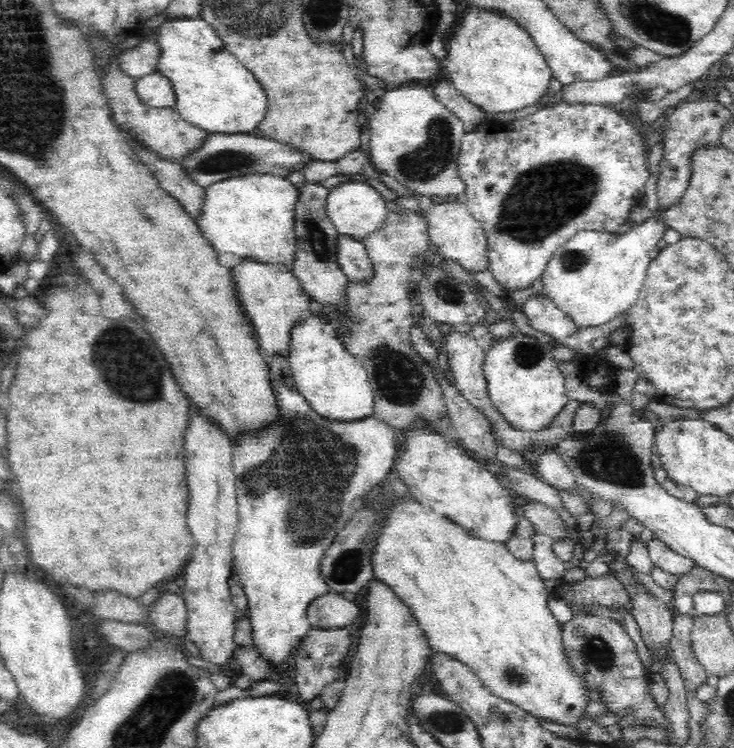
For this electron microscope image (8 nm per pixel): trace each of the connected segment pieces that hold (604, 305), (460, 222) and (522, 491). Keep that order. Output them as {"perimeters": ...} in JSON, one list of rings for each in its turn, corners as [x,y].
{"perimeters":[[[[660,205],[659,212],[660,210],[662,214],[653,215],[641,224],[632,224],[630,231],[622,235],[595,230],[577,232],[551,256],[541,278],[544,293],[577,324],[578,328],[606,324],[636,304],[652,260],[650,250],[660,242],[666,230],[663,223],[663,212],[666,208]]],[[[463,199],[433,204],[424,214],[427,216],[430,242],[437,246],[439,257],[454,259],[466,272],[482,272],[489,268],[487,236]]],[[[463,448],[463,450],[465,450],[465,452],[469,452],[469,454],[471,454],[471,457],[474,460],[477,460],[477,462],[481,462],[481,464],[483,464],[483,466],[485,466],[485,468],[487,468],[487,470],[489,470],[489,472],[494,473],[494,476],[495,476],[495,473],[500,474],[500,473],[503,472],[503,474],[505,474],[505,478],[507,478],[507,480],[509,481],[510,488],[514,489],[517,492],[517,494],[519,494],[520,496],[526,496],[527,500],[534,500],[536,502],[541,502],[542,504],[545,504],[546,506],[549,506],[550,508],[553,508],[554,510],[558,510],[558,508],[562,508],[562,506],[564,506],[564,503],[562,503],[562,497],[560,497],[560,493],[558,493],[558,491],[556,491],[556,489],[554,489],[553,486],[550,486],[547,482],[544,482],[538,476],[534,476],[533,474],[526,473],[522,468],[509,468],[507,466],[504,466],[504,464],[502,464],[502,463],[500,463],[498,461],[496,463],[486,463],[486,461],[478,461],[478,459],[476,459],[476,457],[474,457],[474,455],[472,455],[472,453],[470,453],[470,451],[468,451],[468,449]]]]}

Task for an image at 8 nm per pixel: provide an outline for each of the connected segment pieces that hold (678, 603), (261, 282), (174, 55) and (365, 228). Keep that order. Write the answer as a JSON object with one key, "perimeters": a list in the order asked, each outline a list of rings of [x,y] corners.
{"perimeters":[[[[696,565],[694,570],[687,574],[679,575],[676,585],[671,589],[673,598],[671,604],[675,610],[682,614],[698,616],[695,612],[694,599],[692,596],[700,590],[718,591],[716,580],[712,577],[712,571]]],[[[244,258],[240,265],[232,268],[232,274],[236,281],[239,301],[244,305],[248,318],[252,320],[261,347],[267,351],[270,358],[275,354],[288,358],[291,328],[311,315],[311,300],[301,290],[300,280],[293,273],[292,267]]],[[[201,17],[167,18],[158,27],[156,41],[160,42],[160,58],[156,70],[167,76],[174,87],[175,109],[190,124],[210,133],[249,133],[263,122],[267,114],[268,97],[262,85],[238,59],[224,49],[219,33]]],[[[347,181],[331,189],[327,196],[327,213],[340,235],[348,235],[361,241],[371,232],[379,231],[385,225],[388,209],[386,199],[367,183]]]]}

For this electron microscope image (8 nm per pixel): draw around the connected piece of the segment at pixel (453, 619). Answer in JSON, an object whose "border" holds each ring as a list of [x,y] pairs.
{"border":[[[414,497],[409,499],[394,499],[391,502],[391,509],[385,514],[383,528],[377,536],[377,543],[374,545],[371,556],[371,565],[376,579],[382,580],[391,588],[396,596],[411,608],[411,613],[419,622],[420,628],[428,637],[431,652],[443,652],[455,656],[460,662],[468,666],[478,677],[482,679],[484,686],[498,698],[508,700],[517,707],[524,709],[528,714],[534,715],[538,720],[547,719],[552,723],[560,722],[566,726],[577,726],[581,722],[580,716],[588,705],[589,690],[586,680],[576,674],[572,665],[568,665],[567,653],[563,649],[562,625],[548,608],[548,597],[550,596],[545,581],[536,568],[535,561],[518,560],[509,550],[505,543],[489,542],[474,537],[470,532],[451,522],[447,516],[434,512],[430,507],[422,506]]]}

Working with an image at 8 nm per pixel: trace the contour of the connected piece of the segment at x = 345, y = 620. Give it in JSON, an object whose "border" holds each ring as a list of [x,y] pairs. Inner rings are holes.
{"border":[[[324,593],[308,607],[308,618],[314,629],[342,629],[352,624],[359,614],[354,601],[347,600],[340,593]]]}

